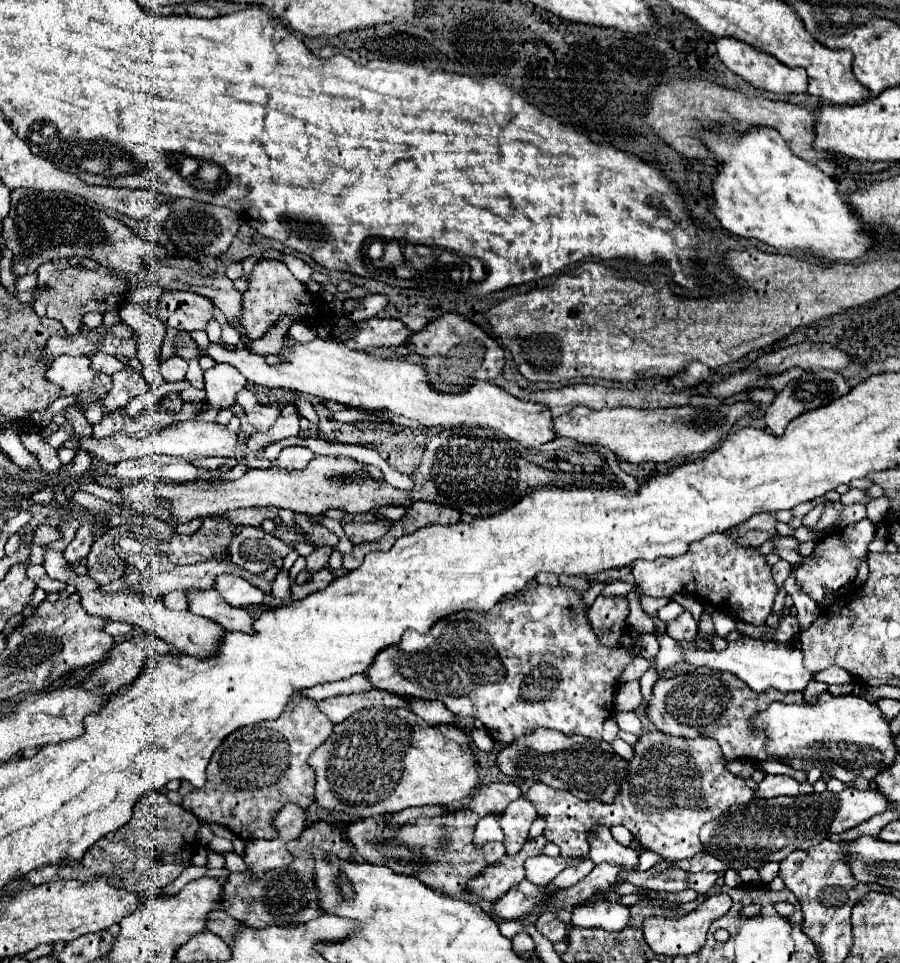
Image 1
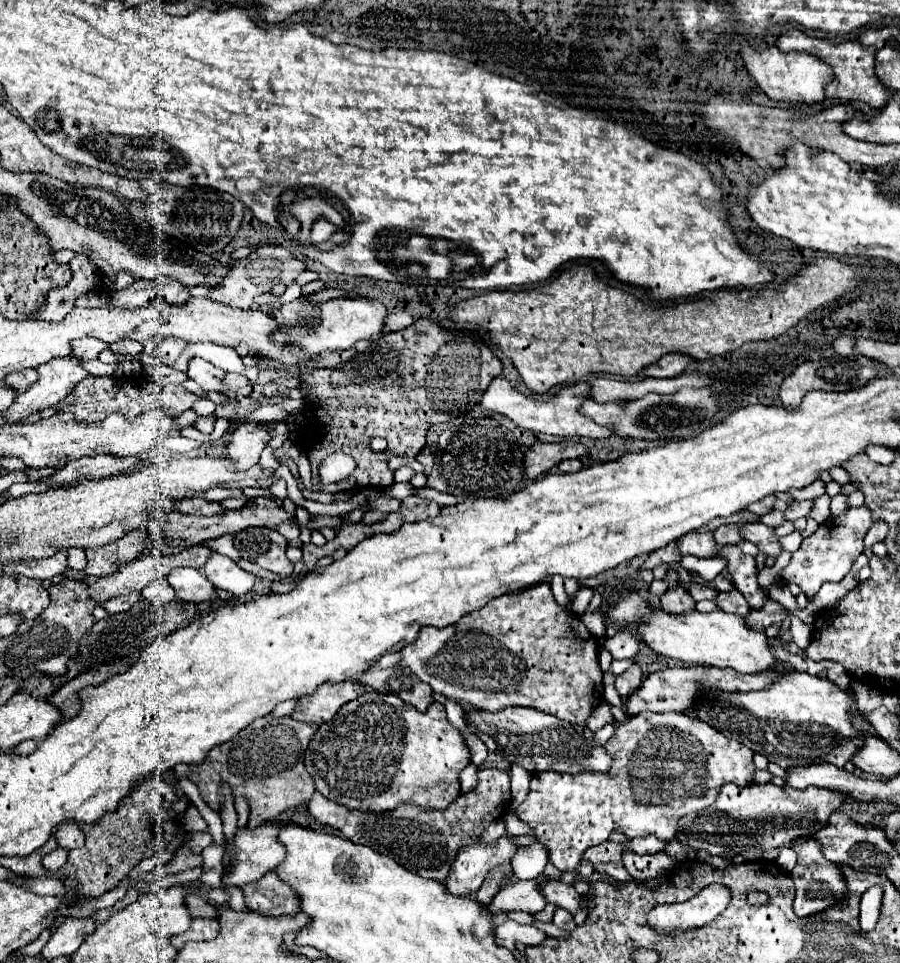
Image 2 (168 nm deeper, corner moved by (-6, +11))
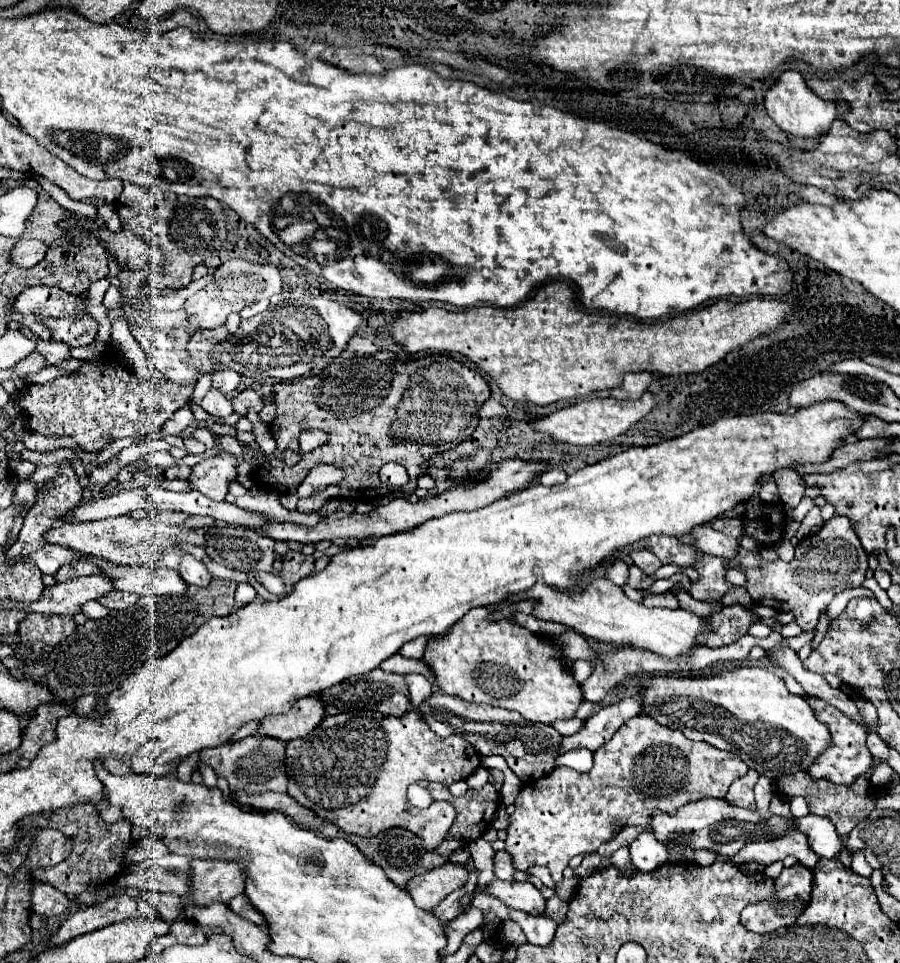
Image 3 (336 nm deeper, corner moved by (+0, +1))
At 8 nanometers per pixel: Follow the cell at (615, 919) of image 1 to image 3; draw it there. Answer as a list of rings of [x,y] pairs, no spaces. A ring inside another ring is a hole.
[[[492,881],[488,893],[504,901],[508,907],[522,909],[528,915],[542,915],[546,909],[546,901],[542,893],[532,883],[518,883],[518,881]]]

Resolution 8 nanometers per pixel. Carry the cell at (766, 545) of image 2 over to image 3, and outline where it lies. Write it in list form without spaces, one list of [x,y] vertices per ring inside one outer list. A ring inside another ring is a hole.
[[[700,525],[700,527],[696,527],[696,531],[692,531],[692,535],[698,539],[696,549],[702,551],[702,553],[708,553],[708,555],[732,559],[732,557],[736,557],[738,549],[740,549],[738,539],[724,535],[724,533],[718,533],[712,527]]]

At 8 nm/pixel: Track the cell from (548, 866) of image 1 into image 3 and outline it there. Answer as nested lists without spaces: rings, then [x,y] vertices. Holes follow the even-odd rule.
[[[496,851],[494,855],[494,873],[498,879],[514,881],[514,861],[508,851]]]

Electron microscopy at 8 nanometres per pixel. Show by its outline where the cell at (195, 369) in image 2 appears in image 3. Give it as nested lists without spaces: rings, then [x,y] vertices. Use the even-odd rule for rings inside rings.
[[[214,387],[204,395],[204,399],[200,401],[200,407],[216,417],[232,415],[232,401],[220,389],[214,389]]]

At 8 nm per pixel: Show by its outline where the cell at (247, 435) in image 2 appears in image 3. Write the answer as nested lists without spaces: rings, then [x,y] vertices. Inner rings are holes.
[[[220,453],[216,457],[200,461],[190,475],[194,489],[204,493],[210,499],[222,501],[230,487],[230,481],[236,479],[238,459],[232,453]]]

